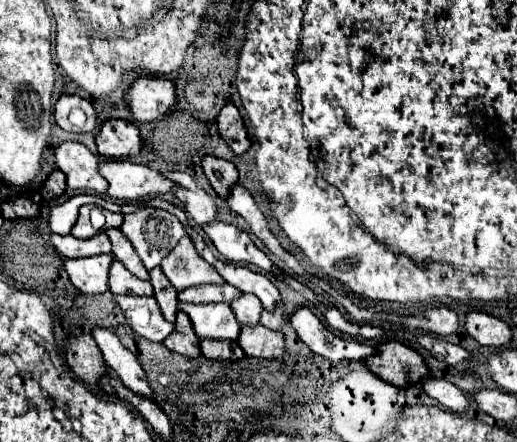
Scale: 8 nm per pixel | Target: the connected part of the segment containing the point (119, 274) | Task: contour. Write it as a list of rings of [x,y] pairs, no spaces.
[[[114,259],[110,265],[108,289],[112,293],[122,293],[122,295],[152,295],[150,281],[142,281],[132,273],[128,273],[128,269],[124,269],[124,265],[118,259]]]

